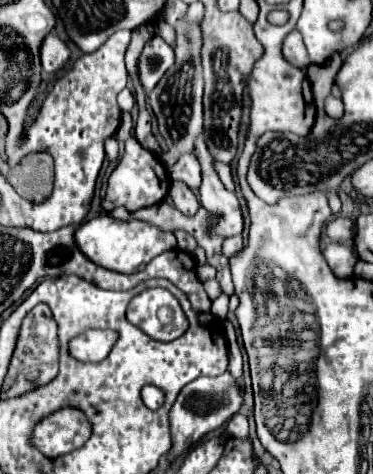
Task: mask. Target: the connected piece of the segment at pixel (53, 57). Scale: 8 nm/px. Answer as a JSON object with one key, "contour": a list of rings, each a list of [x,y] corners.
{"contour":[[[49,34],[47,40],[43,42],[43,48],[41,48],[41,64],[43,64],[43,70],[45,72],[59,72],[65,62],[69,60],[71,56],[71,50],[67,48],[67,44],[57,36],[57,34]]]}

